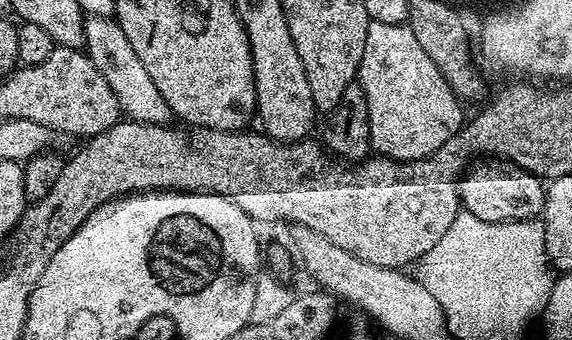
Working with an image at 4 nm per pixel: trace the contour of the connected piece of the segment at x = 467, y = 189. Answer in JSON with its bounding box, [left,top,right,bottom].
[460,165,546,222]

